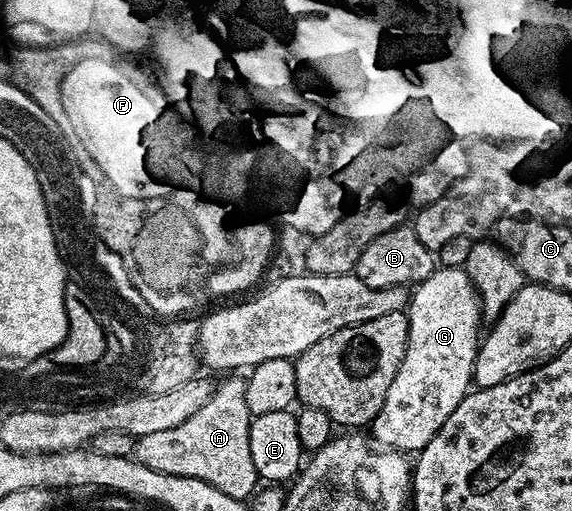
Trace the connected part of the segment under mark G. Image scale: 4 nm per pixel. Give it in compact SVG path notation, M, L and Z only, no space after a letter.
M435 267L434 273L413 289L408 319L410 333L404 362L400 362L392 386L388 386L388 398L376 414L372 431L373 439L378 439L383 449L417 454L448 422L448 414L460 406L472 388L474 359L480 347L480 305L466 269Z

